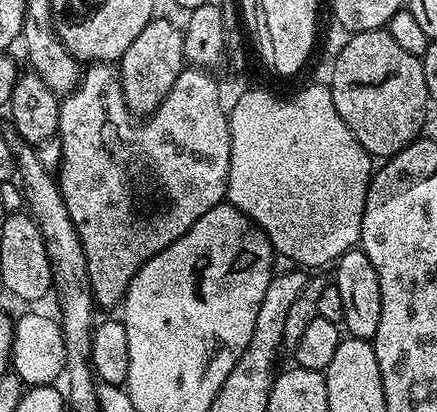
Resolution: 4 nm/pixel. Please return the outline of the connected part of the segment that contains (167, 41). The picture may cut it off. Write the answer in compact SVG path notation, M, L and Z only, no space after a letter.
M160 19L149 21L147 27L143 27L143 31L139 31L138 37L131 42L131 47L123 51L119 62L121 90L130 113L144 119L157 110L185 64L185 34L182 26Z

